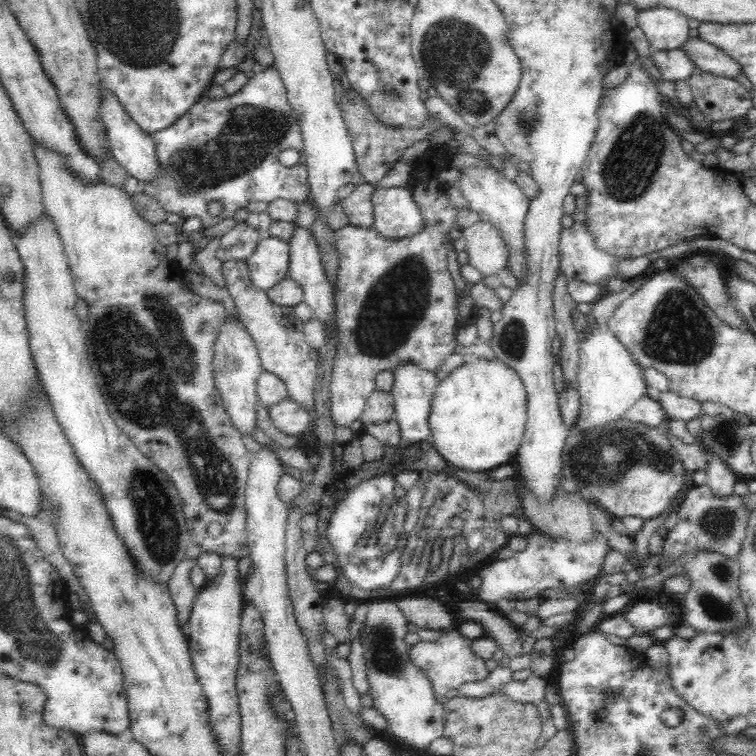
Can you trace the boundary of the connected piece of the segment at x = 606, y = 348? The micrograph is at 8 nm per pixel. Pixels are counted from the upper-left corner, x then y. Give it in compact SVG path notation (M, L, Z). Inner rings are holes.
M589 316L588 330L579 336L579 384L580 414L573 428L587 431L607 422L622 419L628 408L647 395L643 368L634 361L632 353L620 344L610 331L609 320L596 320Z

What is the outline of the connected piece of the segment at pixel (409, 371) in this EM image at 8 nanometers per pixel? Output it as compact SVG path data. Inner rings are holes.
M404 363L391 370L394 375L393 395L395 418L400 429L404 446L416 442L430 440L430 427L428 426L428 415L431 411L431 403L435 396L439 380L430 372L416 364Z

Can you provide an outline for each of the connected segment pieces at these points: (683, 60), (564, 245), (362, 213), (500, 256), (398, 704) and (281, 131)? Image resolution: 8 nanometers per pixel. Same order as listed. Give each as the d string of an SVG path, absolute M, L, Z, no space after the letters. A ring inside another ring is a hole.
M678 48L670 51L651 51L650 60L658 68L663 80L686 80L695 69L688 55Z
M575 222L570 228L562 229L562 232L560 233L559 256L560 256L560 262L559 262L560 269L559 270L562 271L562 274L566 276L566 279L568 279L568 281L578 280L578 281L583 281L586 283L597 284L600 286L602 286L602 284L604 284L604 282L606 282L608 278L616 278L616 276L618 276L618 273L616 273L616 266L620 264L620 260L626 260L626 259L620 259L618 257L614 257L612 255L608 255L608 252L604 252L604 250L599 250L598 248L596 248L596 245L594 245L593 236L586 230L586 225L584 223L575 223Z
M364 181L363 184L356 185L352 194L348 198L341 200L339 204L344 209L344 213L348 217L349 224L360 226L362 228L370 228L374 224L374 213L372 206L372 192L376 190L378 184L373 185Z
M480 219L476 224L462 229L466 240L465 251L470 256L470 264L484 275L498 275L507 266L510 250L500 237L500 231L490 222Z
M370 602L366 618L361 624L357 624L354 631L362 639L363 656L366 661L366 678L368 680L368 691L366 702L376 708L386 719L386 732L397 740L400 744L406 744L410 750L426 750L430 744L444 736L444 709L443 705L434 697L432 681L428 680L428 675L424 670L412 663L410 659L410 645L406 644L404 638L408 634L409 620L404 617L404 613L394 602Z
M254 67L248 82L238 92L219 99L201 97L173 125L152 133L151 137L156 145L159 173L157 180L150 184L139 182L139 192L145 192L168 213L179 214L182 219L190 216L200 218L202 229L233 217L237 210L246 208L250 202L260 200L269 203L274 199L306 202L309 184L300 125L297 124L297 116L288 102L286 87L275 67ZM286 148L294 148L299 153L296 165L286 167L278 161L278 154ZM214 200L222 204L222 212L218 216L210 215L206 208Z

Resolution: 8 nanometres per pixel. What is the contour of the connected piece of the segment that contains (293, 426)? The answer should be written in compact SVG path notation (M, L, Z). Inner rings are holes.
M288 397L269 408L270 419L276 429L286 436L301 435L310 428L312 414L300 403L293 402Z

